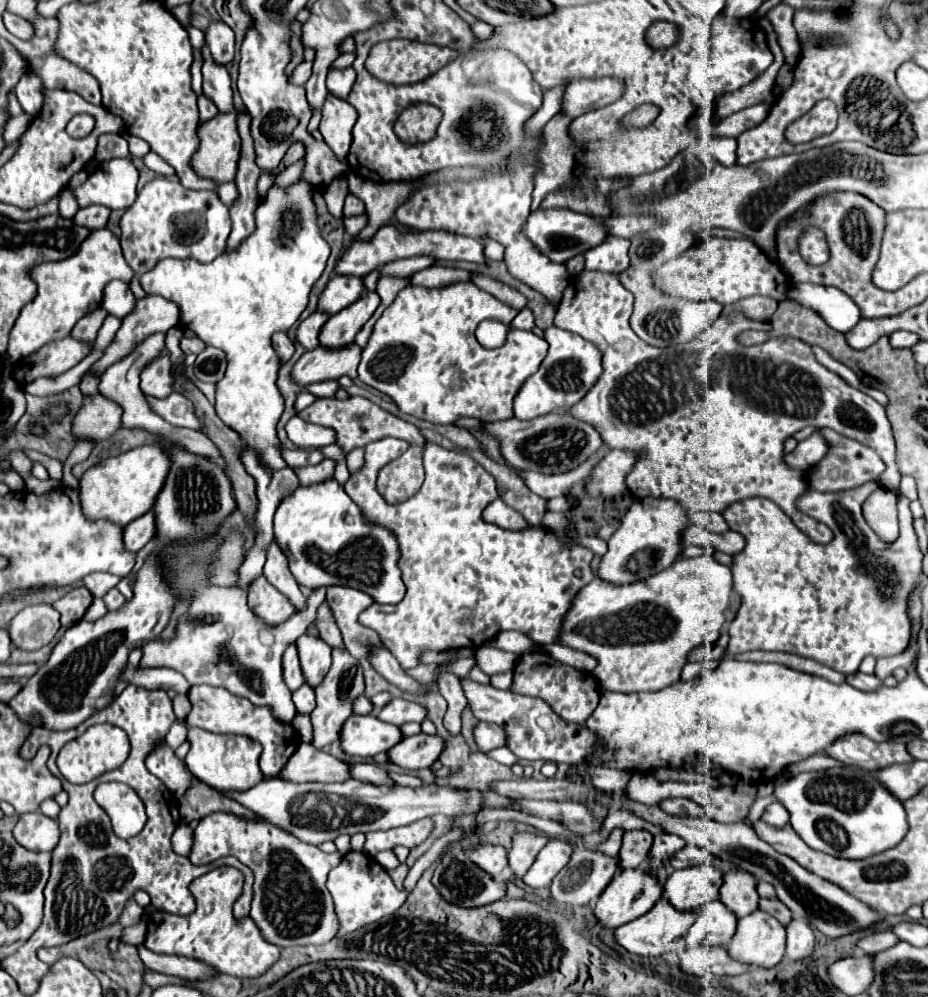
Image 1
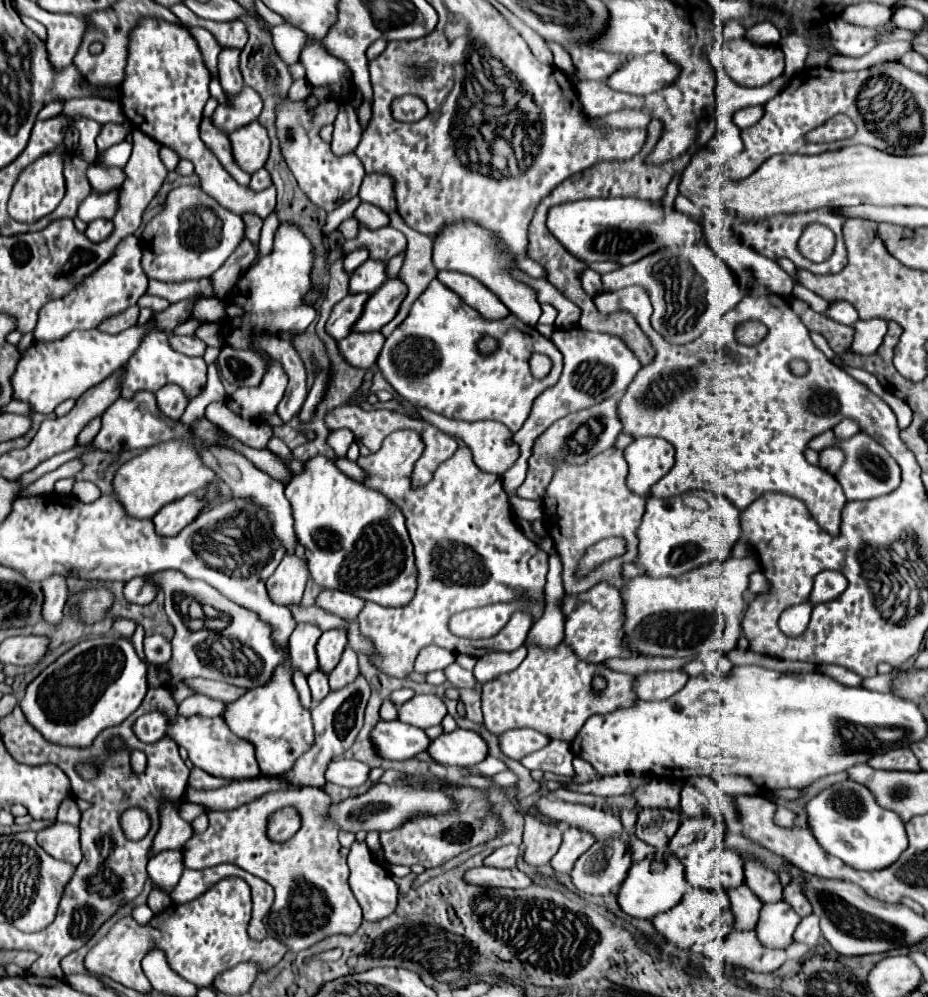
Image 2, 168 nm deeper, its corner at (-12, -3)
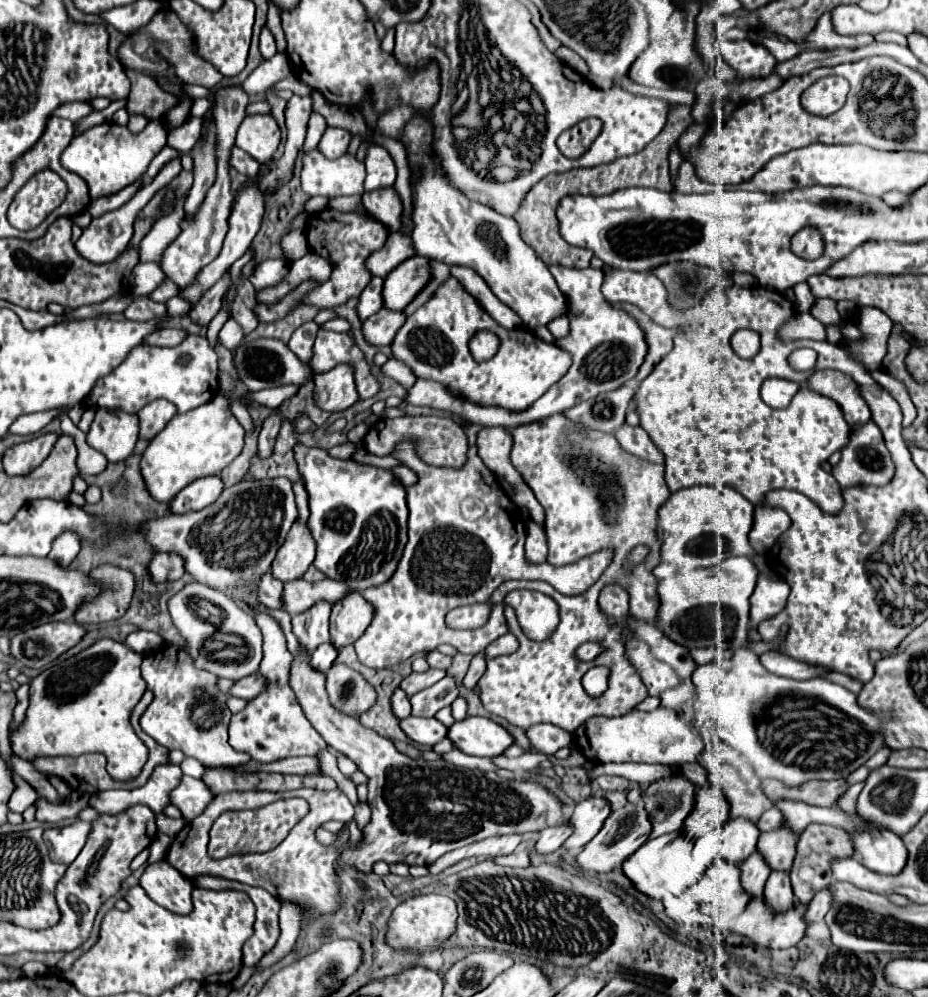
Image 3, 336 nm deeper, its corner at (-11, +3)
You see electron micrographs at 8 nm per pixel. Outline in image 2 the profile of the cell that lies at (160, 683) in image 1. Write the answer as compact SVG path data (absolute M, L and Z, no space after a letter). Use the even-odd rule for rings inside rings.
M190 678L190 680L184 680L184 684L188 688L192 688L196 694L204 694L204 696L220 700L220 702L232 702L246 692L244 688L234 688L226 682L214 682L214 680L206 680L206 678Z

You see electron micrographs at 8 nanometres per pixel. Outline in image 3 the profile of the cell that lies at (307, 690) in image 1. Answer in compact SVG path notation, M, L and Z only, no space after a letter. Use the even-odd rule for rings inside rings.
M325 642L321 644L313 654L311 654L311 664L317 668L317 670L329 670L329 666L335 662L337 658L337 648L331 644L331 642Z

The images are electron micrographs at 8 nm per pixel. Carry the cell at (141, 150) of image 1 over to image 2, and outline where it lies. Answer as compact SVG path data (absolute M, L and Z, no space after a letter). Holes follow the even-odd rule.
M162 146L160 148L160 158L162 158L162 162L164 162L164 166L168 168L168 170L174 170L174 166L178 164L178 154L174 152L174 150L170 150L168 146Z

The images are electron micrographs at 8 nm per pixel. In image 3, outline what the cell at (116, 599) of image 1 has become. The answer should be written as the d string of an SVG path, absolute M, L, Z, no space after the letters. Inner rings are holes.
M157 554L149 564L149 572L155 582L179 580L185 574L185 560L179 554Z

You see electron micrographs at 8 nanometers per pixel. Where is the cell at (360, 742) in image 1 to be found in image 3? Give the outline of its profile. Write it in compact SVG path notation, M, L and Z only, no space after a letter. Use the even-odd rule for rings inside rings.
M415 716L401 720L401 728L413 742L417 742L419 746L429 746L429 748L441 742L449 730L437 718L415 718Z

